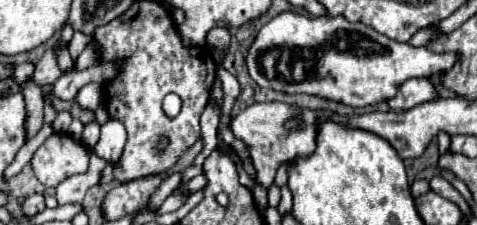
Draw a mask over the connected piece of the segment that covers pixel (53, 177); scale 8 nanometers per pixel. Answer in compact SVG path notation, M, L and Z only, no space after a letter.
M54 132L46 138L32 158L32 170L44 186L58 186L58 182L74 174L84 174L88 164L90 148L62 132Z

